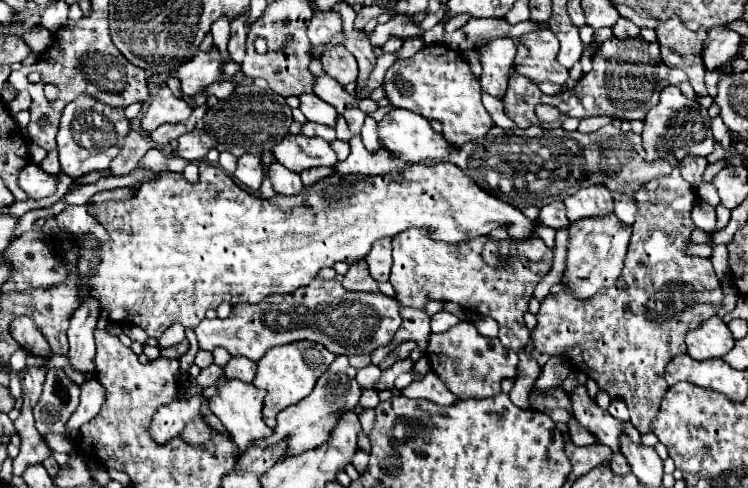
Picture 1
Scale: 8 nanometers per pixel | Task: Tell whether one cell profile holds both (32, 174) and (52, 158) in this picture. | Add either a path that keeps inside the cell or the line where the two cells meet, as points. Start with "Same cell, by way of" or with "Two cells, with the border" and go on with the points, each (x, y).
Two cells, with the border (39, 164), (42, 167), (42, 170), (44, 170), (44, 172), (50, 173), (51, 175), (58, 174)

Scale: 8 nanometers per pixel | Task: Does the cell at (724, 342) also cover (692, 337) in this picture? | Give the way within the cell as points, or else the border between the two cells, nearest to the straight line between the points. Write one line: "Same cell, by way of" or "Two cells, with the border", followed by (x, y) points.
Same cell, by way of (708, 342)

